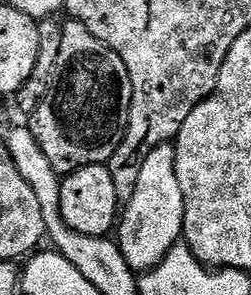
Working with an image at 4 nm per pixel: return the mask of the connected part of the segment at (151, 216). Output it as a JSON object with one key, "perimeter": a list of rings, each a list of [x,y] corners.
{"perimeter":[[[161,145],[148,155],[148,159],[144,159],[144,167],[140,167],[136,191],[132,191],[132,199],[125,202],[116,225],[116,240],[128,267],[141,275],[155,269],[164,255],[183,240],[183,227],[184,191],[180,191],[180,182],[176,179],[174,146]]]}

